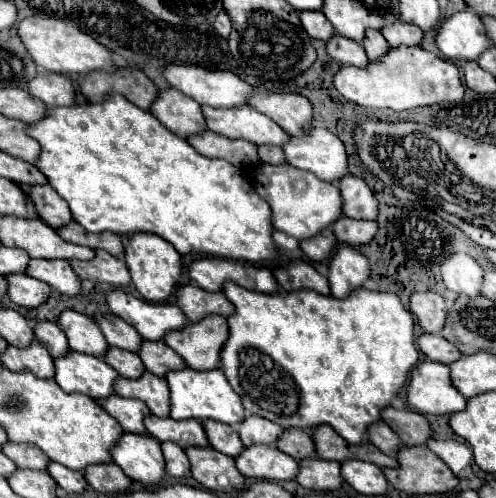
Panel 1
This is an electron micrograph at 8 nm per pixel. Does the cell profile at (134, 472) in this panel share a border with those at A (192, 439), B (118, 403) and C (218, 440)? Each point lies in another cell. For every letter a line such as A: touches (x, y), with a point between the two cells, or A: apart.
A: touches (153, 437)
B: touches (135, 432)
C: apart

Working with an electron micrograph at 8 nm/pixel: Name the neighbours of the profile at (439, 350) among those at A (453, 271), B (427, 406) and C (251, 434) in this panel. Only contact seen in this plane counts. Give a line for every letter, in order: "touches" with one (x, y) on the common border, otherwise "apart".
A: apart
B: touches (437, 361)
C: apart

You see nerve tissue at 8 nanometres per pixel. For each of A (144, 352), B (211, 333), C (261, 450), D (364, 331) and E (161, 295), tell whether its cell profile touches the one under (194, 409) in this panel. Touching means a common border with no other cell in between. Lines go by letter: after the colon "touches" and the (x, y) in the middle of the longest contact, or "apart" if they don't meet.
A: touches (174, 369)
B: touches (201, 370)
C: apart
D: touches (233, 389)
E: apart

